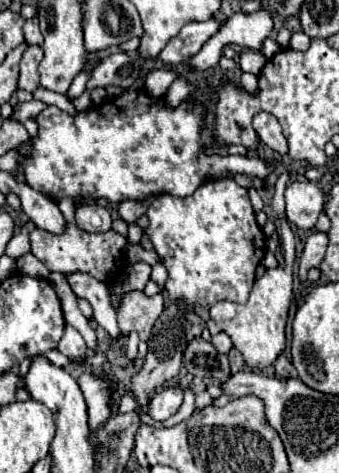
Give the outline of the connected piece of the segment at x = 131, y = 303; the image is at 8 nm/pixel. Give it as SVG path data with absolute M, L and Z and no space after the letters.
M132 291L124 295L124 301L118 307L120 331L122 333L138 331L140 339L148 341L152 327L164 309L162 303L164 303L162 295L146 297L142 291Z

